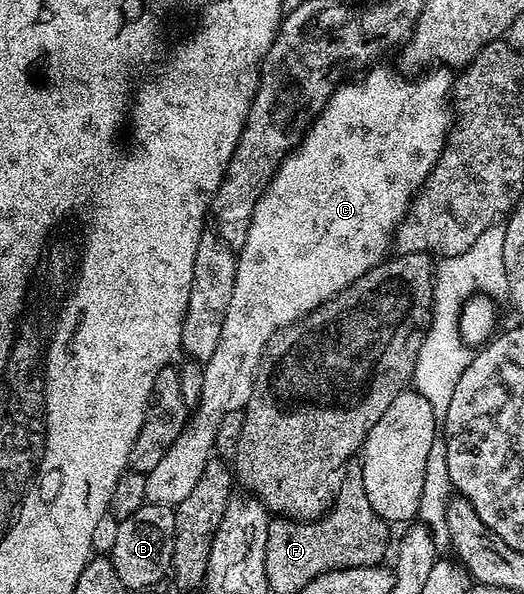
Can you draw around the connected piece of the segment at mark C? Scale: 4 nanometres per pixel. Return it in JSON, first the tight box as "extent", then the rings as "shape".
{"extent":[145,65,452,508],"shape":[[[375,65],[361,77],[339,86],[334,96],[328,101],[326,108],[310,124],[305,135],[301,136],[298,146],[278,166],[277,173],[272,177],[266,191],[260,197],[260,201],[252,213],[248,241],[244,241],[241,251],[236,255],[232,301],[228,301],[228,309],[224,313],[224,325],[220,329],[220,339],[216,341],[216,349],[213,350],[212,357],[203,366],[203,388],[200,389],[198,406],[189,418],[188,429],[182,431],[180,437],[176,437],[176,441],[172,441],[172,445],[166,450],[164,457],[160,457],[156,469],[145,472],[147,503],[175,508],[195,488],[200,473],[203,473],[205,465],[215,454],[214,438],[216,429],[220,429],[220,421],[224,421],[224,417],[228,413],[243,410],[247,401],[252,397],[254,376],[258,374],[258,366],[262,364],[262,354],[266,351],[270,338],[288,324],[295,323],[296,320],[303,319],[305,315],[312,313],[320,304],[337,297],[345,287],[367,275],[372,268],[380,265],[383,259],[391,254],[395,227],[406,215],[406,210],[410,208],[410,200],[414,198],[418,188],[426,182],[426,178],[430,176],[430,171],[437,165],[439,157],[442,156],[442,150],[446,147],[448,132],[452,127],[452,111],[448,106],[448,96],[452,91],[452,75],[447,68],[438,65],[431,70],[434,71],[431,75],[422,75],[419,79],[397,79],[392,68],[382,66]]]}

